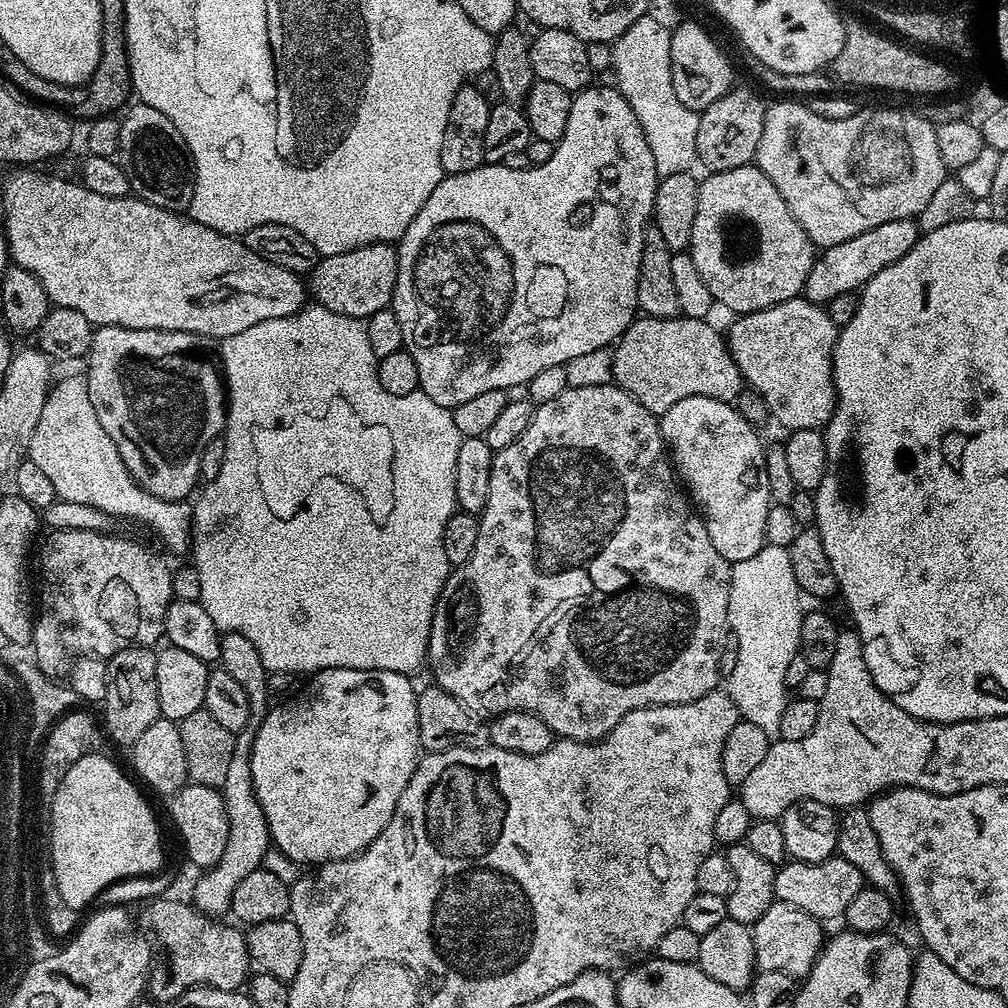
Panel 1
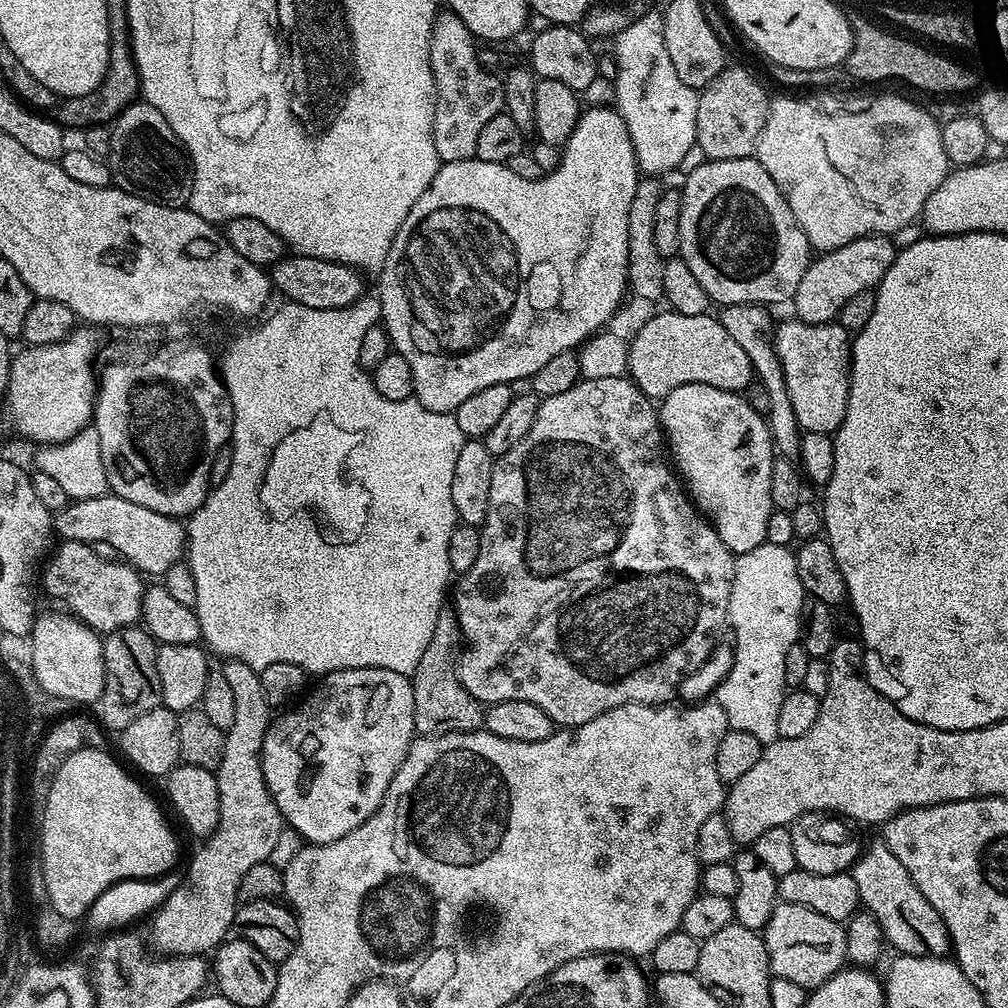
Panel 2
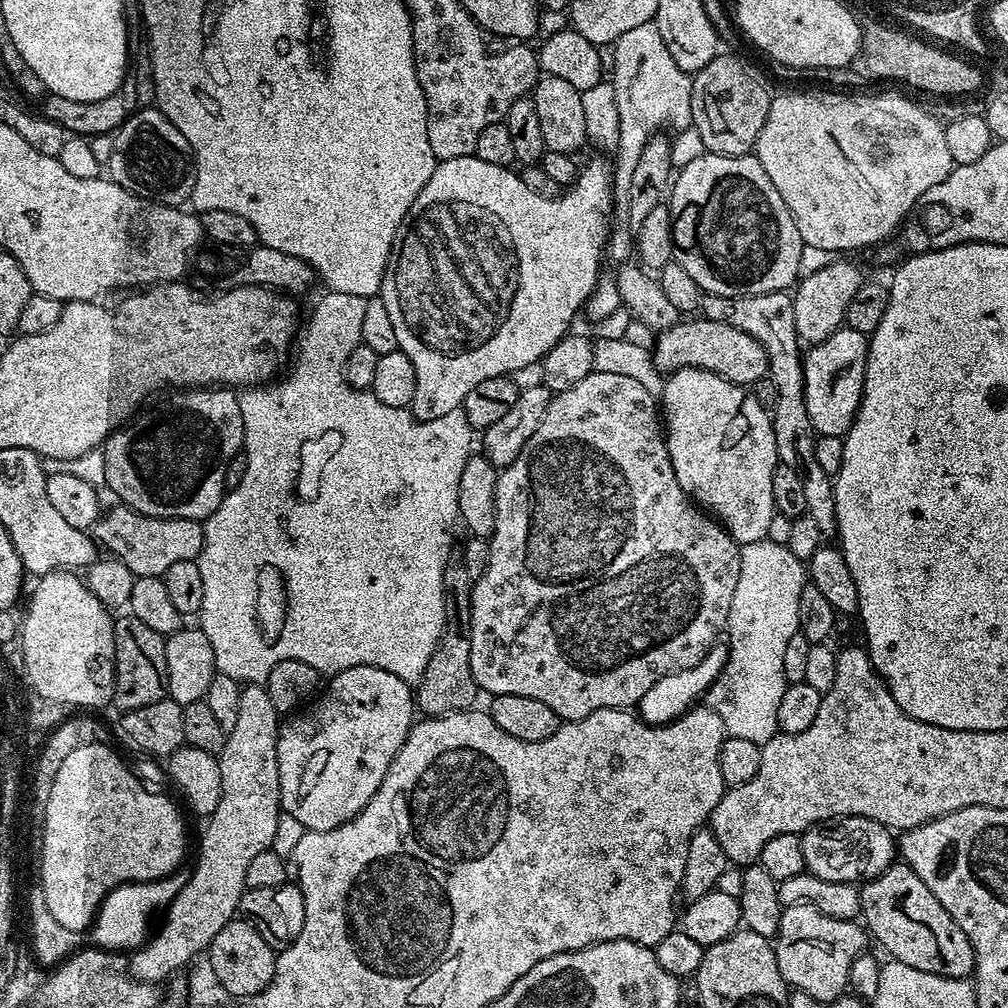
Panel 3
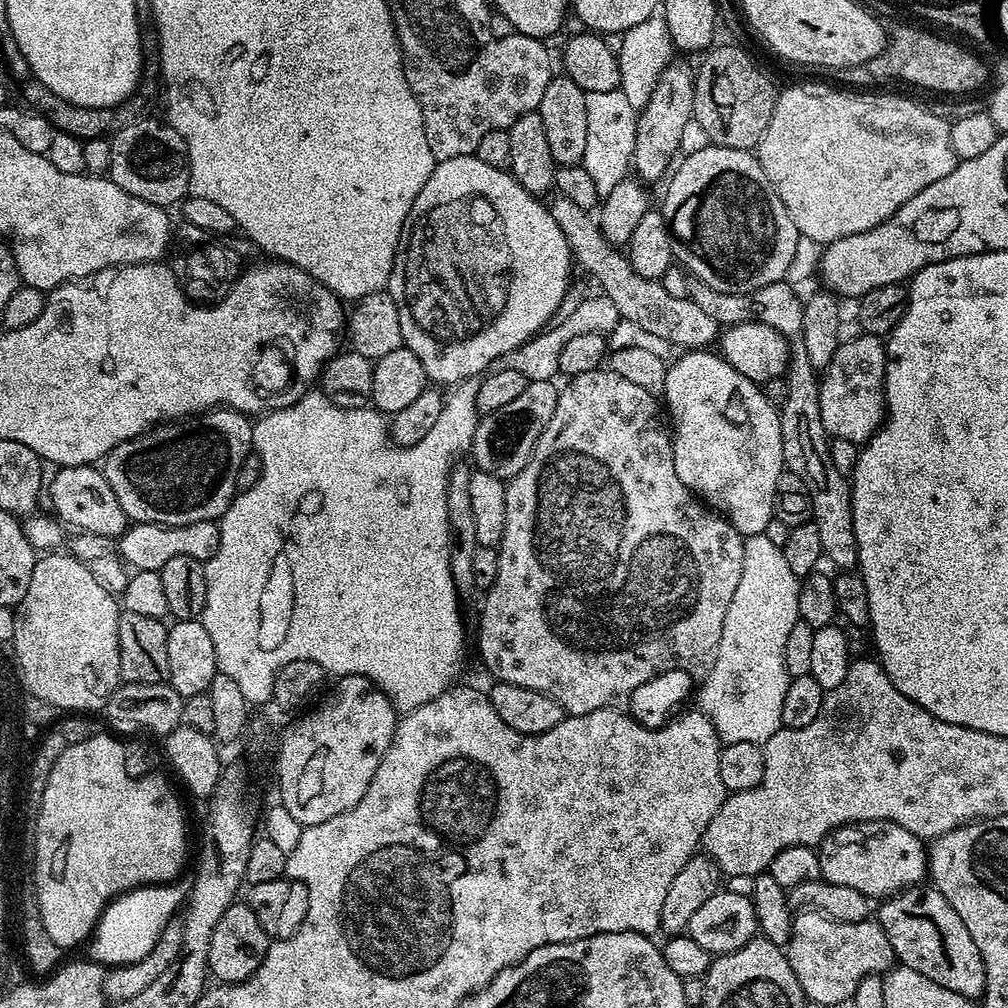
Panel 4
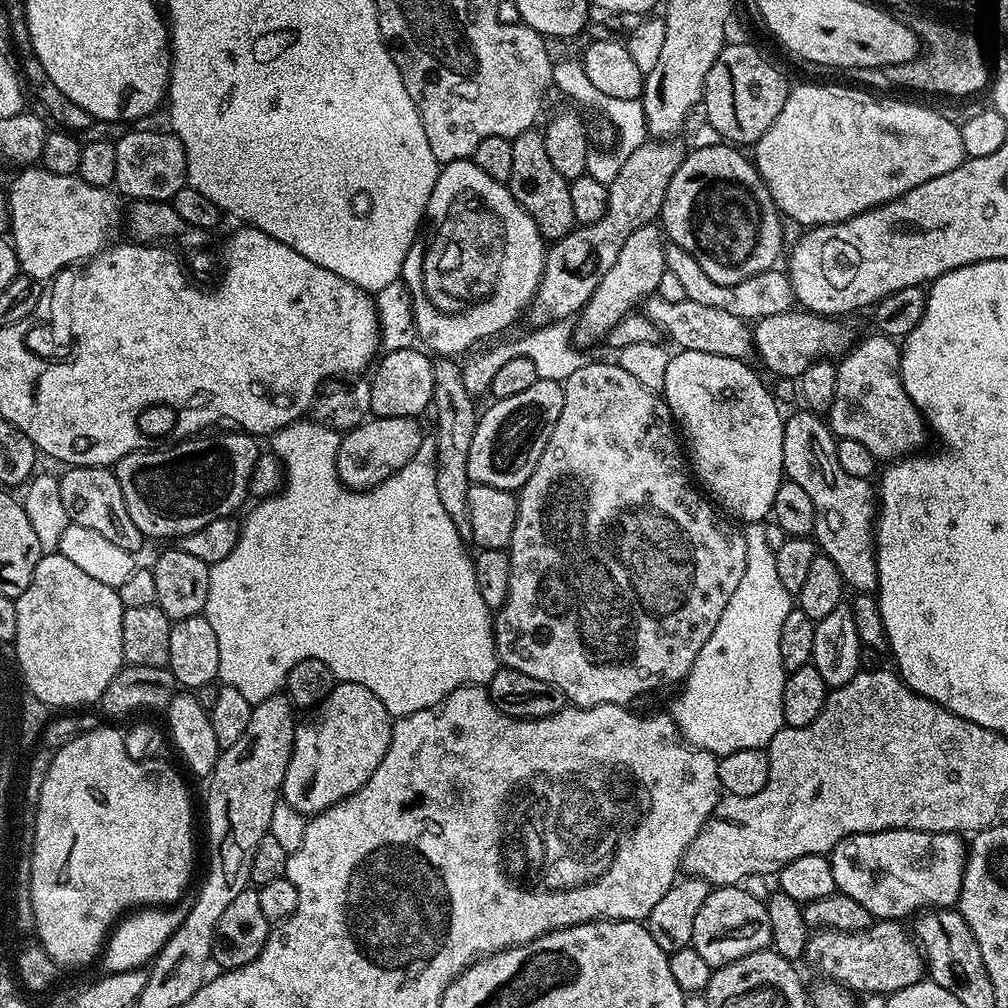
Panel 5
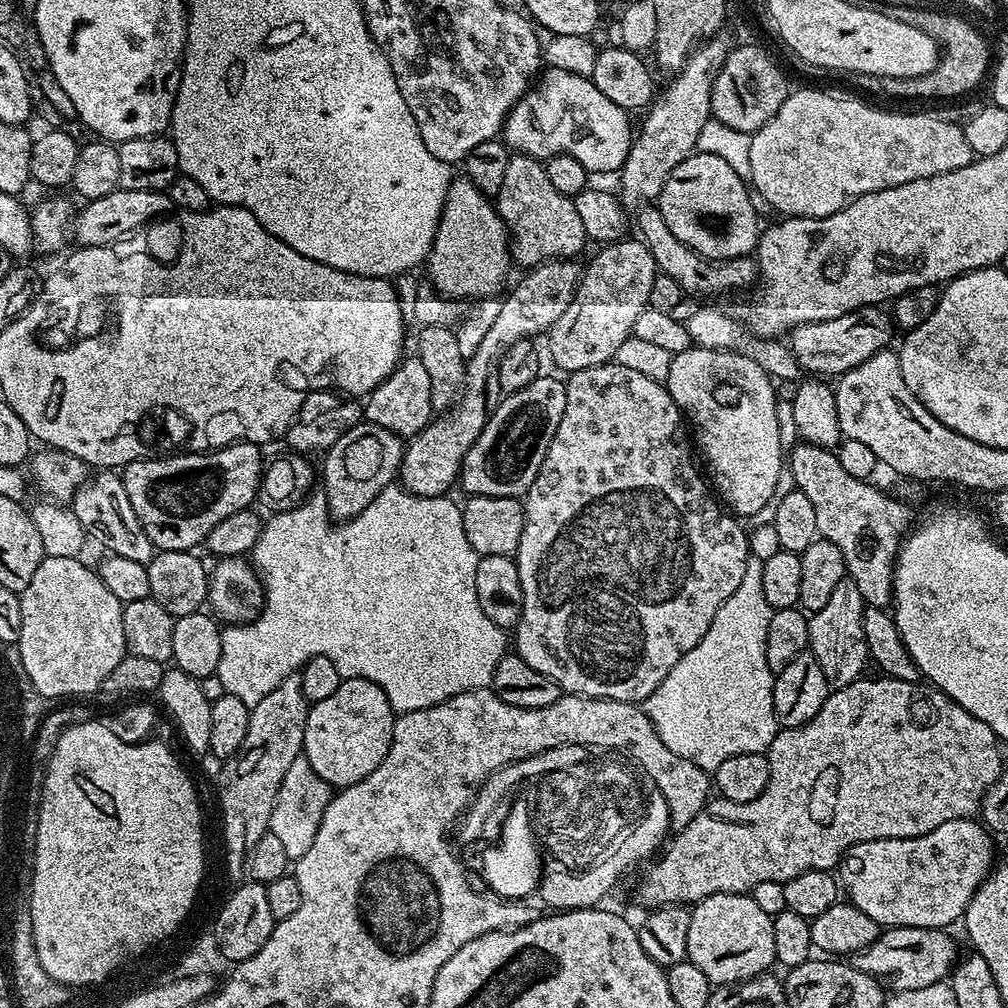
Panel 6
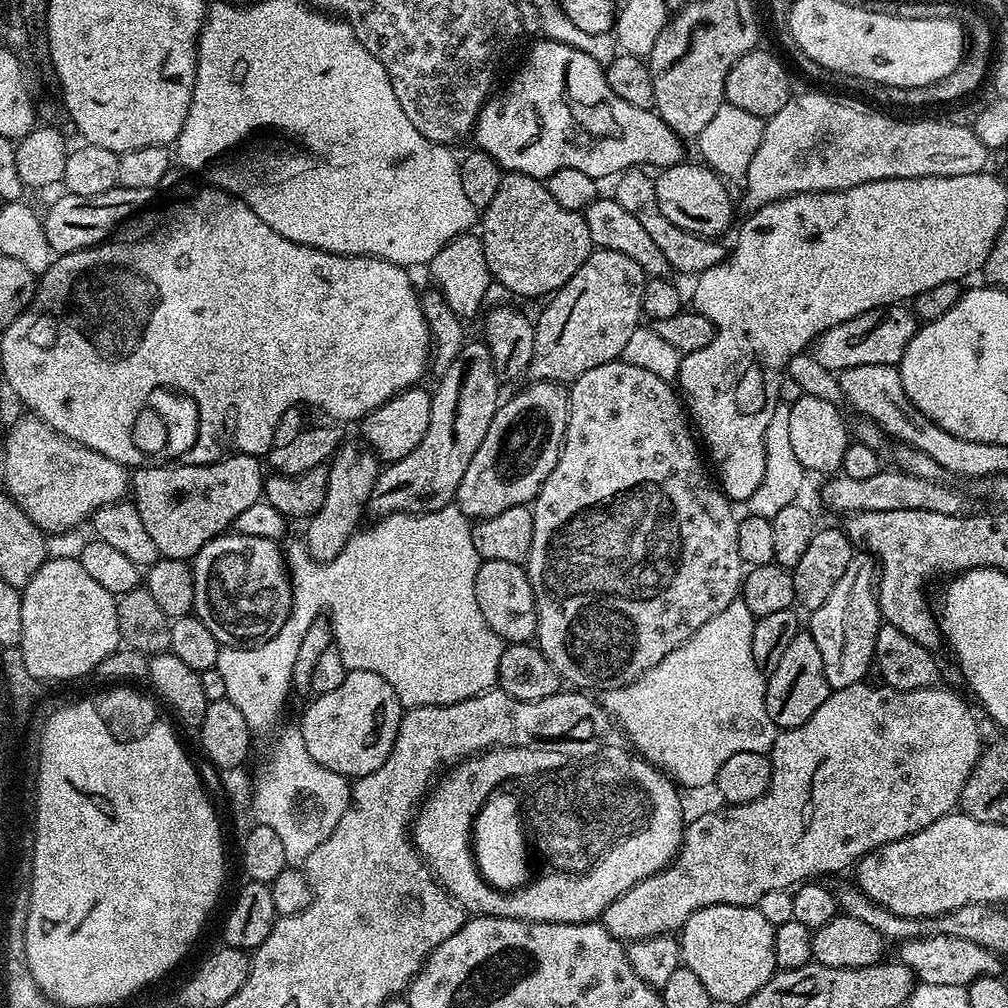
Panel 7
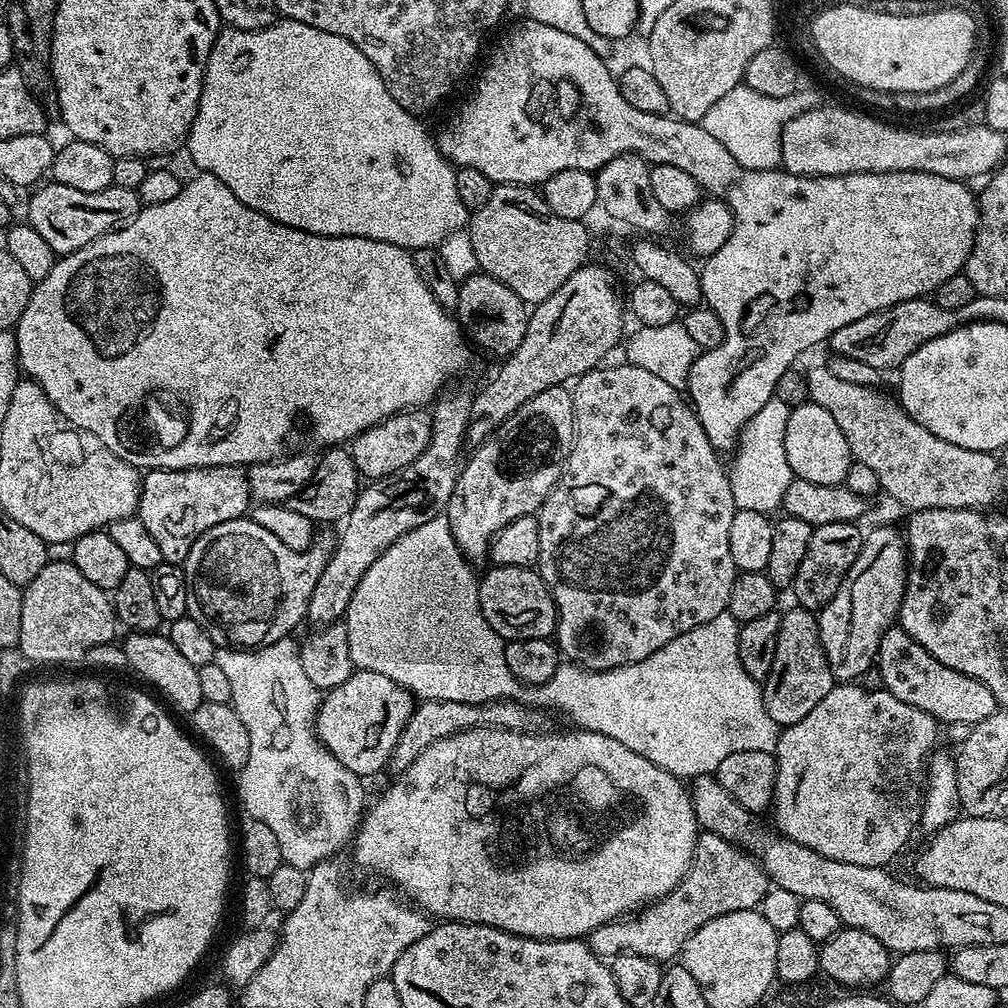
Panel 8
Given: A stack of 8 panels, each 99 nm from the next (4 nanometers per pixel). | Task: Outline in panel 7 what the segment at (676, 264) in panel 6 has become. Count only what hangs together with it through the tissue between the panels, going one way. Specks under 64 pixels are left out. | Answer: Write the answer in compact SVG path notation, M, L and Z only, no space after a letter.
M633 166L615 177L614 198L618 206L626 206L626 210L630 210L630 214L634 214L638 222L642 222L642 227L650 234L650 238L654 238L654 242L661 247L662 254L666 254L666 260L671 269L676 271L677 268L678 271L685 272L689 278L692 278L721 264L726 259L726 248L720 245L721 241L716 238L699 236L690 230L682 230L682 226L674 226L674 222L670 222L670 218L662 214L658 206L656 181L647 174L649 175L643 167Z

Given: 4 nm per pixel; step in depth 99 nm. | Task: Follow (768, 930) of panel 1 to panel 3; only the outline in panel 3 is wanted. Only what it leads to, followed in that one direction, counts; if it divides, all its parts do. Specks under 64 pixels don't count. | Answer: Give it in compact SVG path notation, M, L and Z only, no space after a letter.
M790 906L780 913L780 925L774 937L776 961L778 970L782 970L782 978L788 984L789 989L810 994L810 998L819 1000L821 1005L831 1005L833 1000L840 999L849 991L848 975L850 968L859 956L865 955L864 948L870 944L870 936L856 920L839 920L822 914L814 906Z

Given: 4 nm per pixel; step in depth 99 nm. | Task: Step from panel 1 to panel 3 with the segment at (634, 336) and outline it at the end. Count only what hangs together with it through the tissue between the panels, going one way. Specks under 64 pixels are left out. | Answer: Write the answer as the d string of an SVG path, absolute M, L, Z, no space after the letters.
M684 318L672 328L659 333L656 346L651 349L652 358L664 374L680 368L710 370L735 384L751 386L768 374L768 355L762 345L742 330L726 326L726 322L714 322L703 318Z

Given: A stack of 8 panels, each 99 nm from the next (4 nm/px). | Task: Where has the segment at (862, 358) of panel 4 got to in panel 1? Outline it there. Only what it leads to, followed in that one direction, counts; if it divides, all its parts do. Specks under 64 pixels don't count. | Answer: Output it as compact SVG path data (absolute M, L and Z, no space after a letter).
M798 295L792 300L782 302L778 306L770 306L766 310L758 310L757 312L746 312L735 317L736 320L729 326L728 332L726 328L726 343L730 354L734 358L734 362L738 366L740 373L744 375L744 382L747 387L752 388L758 394L762 394L762 398L766 398L766 406L768 407L768 415L773 421L777 420L782 427L788 428L789 433L798 430L810 430L811 428L820 430L830 422L830 418L836 409L836 383L832 377L832 355L836 349L836 338L838 329L834 321L830 318L827 307L816 304L812 300Z

